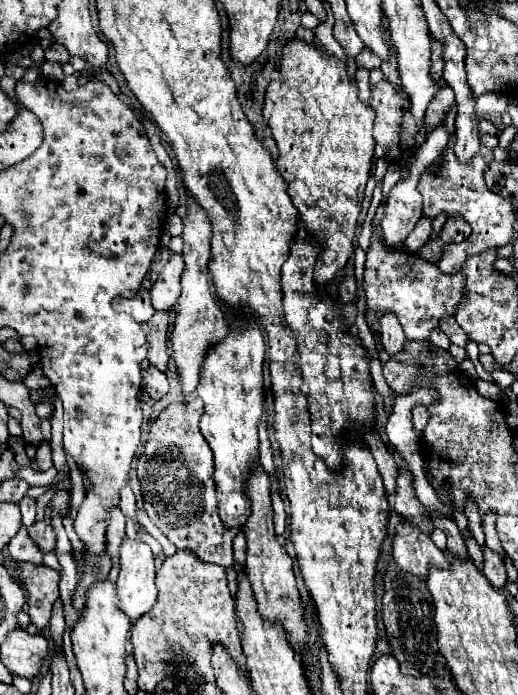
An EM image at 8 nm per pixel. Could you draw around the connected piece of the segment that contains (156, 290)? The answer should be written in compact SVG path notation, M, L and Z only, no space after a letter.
M171 254L169 262L159 272L159 280L151 288L151 302L157 310L167 310L177 304L177 298L181 294L179 278L183 268L183 254Z

